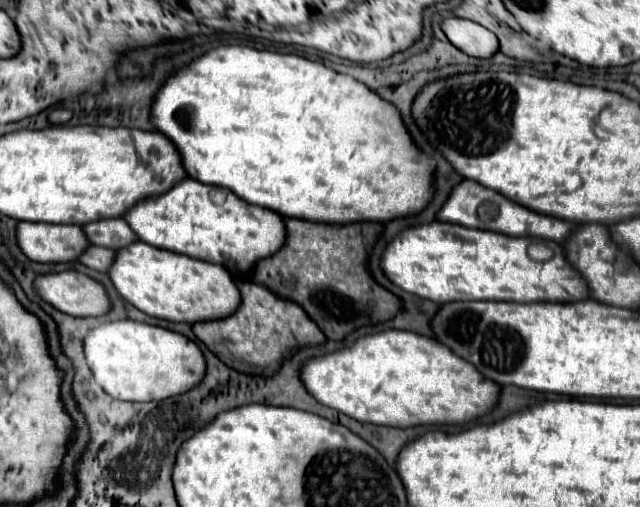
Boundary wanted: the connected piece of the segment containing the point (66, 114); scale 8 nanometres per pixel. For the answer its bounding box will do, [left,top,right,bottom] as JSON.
[47,108,73,124]

